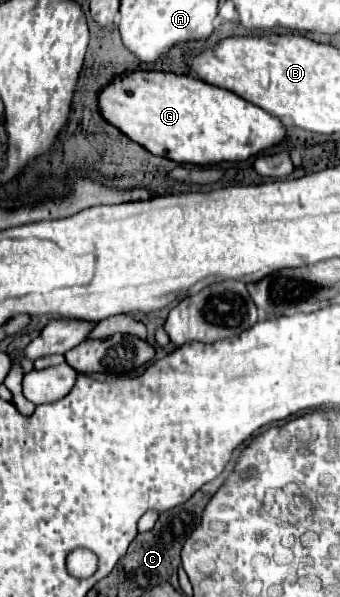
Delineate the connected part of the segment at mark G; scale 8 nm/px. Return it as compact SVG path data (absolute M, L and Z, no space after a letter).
M126 72L100 92L98 106L104 120L128 138L156 156L184 164L212 166L220 162L244 162L286 138L284 124L266 110L230 90L172 72Z

